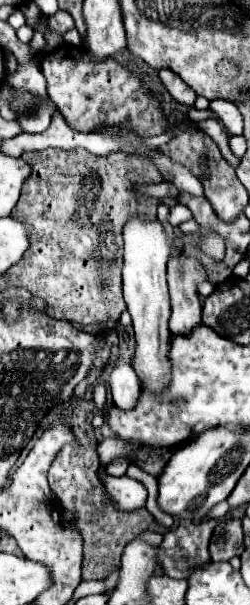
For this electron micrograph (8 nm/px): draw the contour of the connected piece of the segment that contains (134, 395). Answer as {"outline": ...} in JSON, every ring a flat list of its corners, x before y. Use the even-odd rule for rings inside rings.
{"outline":[[121,359,111,367,109,387,111,387,111,395,113,395,115,407,119,407,123,411,133,409,135,403,139,401,141,383,139,383,133,367,123,363]]}

